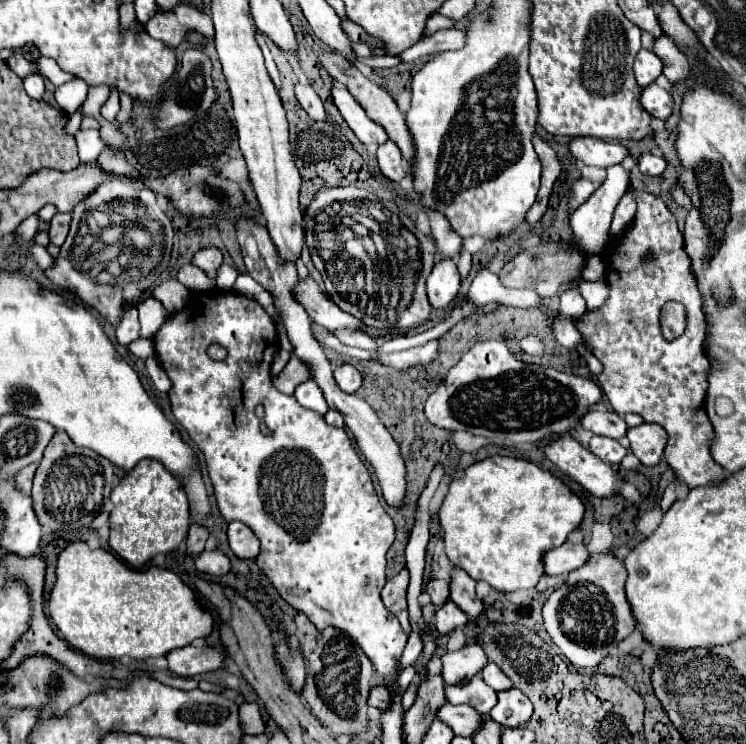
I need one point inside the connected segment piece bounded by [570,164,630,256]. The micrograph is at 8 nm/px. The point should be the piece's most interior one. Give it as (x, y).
(590, 224)

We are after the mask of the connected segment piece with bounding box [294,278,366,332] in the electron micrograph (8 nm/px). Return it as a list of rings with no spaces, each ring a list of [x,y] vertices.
[[[312,278],[298,280],[298,284],[294,286],[294,300],[304,306],[304,310],[316,324],[328,330],[338,330],[338,328],[352,328],[356,332],[366,330],[366,326],[358,318],[354,318],[348,312],[342,312]]]

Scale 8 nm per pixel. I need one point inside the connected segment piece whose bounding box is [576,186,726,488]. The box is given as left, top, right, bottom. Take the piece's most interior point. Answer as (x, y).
(665, 382)

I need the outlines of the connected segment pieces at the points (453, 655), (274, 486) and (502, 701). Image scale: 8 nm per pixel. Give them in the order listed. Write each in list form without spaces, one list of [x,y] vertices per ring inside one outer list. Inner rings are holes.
[[[470,644],[458,652],[448,652],[442,656],[442,678],[446,684],[466,684],[486,664],[488,658],[482,646]]]
[[[208,290],[208,292],[198,292],[196,296],[192,296],[188,300],[188,304],[182,308],[182,310],[176,310],[172,314],[168,314],[166,322],[160,326],[160,330],[156,332],[154,336],[154,350],[156,350],[156,358],[158,358],[158,364],[162,366],[162,370],[168,374],[170,382],[172,382],[172,388],[168,390],[168,398],[170,398],[170,408],[172,408],[172,414],[176,416],[176,420],[186,428],[186,432],[190,434],[192,442],[202,450],[204,458],[206,458],[206,466],[208,466],[208,476],[212,480],[212,486],[214,486],[214,496],[216,496],[216,504],[218,504],[218,510],[222,514],[222,518],[226,522],[232,522],[232,520],[240,520],[244,522],[246,526],[250,526],[250,530],[256,534],[256,538],[260,540],[260,554],[256,556],[256,564],[258,568],[268,576],[268,580],[276,586],[276,590],[280,592],[280,596],[290,604],[294,606],[298,612],[304,612],[310,622],[314,622],[314,626],[318,626],[318,630],[322,630],[322,626],[338,626],[340,630],[348,632],[356,642],[358,646],[362,646],[364,654],[372,660],[376,672],[380,676],[392,676],[396,674],[396,668],[398,668],[398,660],[402,656],[402,650],[406,646],[406,632],[400,628],[400,622],[384,608],[382,604],[382,598],[380,598],[380,592],[386,584],[386,550],[392,546],[394,542],[394,524],[392,524],[392,518],[386,514],[386,510],[380,506],[380,500],[374,492],[374,486],[372,486],[372,478],[368,474],[368,468],[366,464],[360,460],[360,456],[356,454],[356,450],[352,448],[348,436],[346,436],[346,430],[344,428],[334,428],[330,424],[326,424],[324,416],[320,416],[318,412],[314,410],[308,410],[304,406],[300,406],[296,402],[294,396],[286,396],[282,392],[278,392],[274,386],[272,386],[272,374],[270,374],[270,364],[274,360],[274,356],[278,354],[280,350],[280,344],[278,344],[278,334],[276,334],[276,324],[272,320],[270,314],[266,314],[266,310],[254,300],[254,298],[248,298],[248,296],[242,296],[234,290]],[[212,344],[220,344],[228,354],[224,360],[216,362],[208,356],[208,346]],[[262,404],[266,408],[266,416],[264,416],[264,422],[260,422],[254,414],[254,408]]]
[[[510,688],[498,694],[498,704],[490,710],[490,718],[502,726],[518,728],[532,716],[532,702],[518,688]]]

